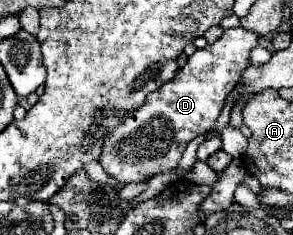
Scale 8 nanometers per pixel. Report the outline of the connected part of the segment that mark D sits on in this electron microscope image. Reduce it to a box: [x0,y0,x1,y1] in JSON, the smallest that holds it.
[98,26,258,184]

